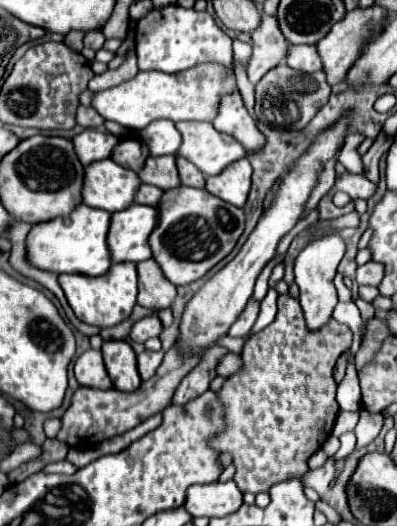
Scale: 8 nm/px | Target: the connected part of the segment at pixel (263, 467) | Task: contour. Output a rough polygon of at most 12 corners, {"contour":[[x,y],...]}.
{"contour":[[289,294],[219,390],[241,492],[301,478],[351,332]]}

